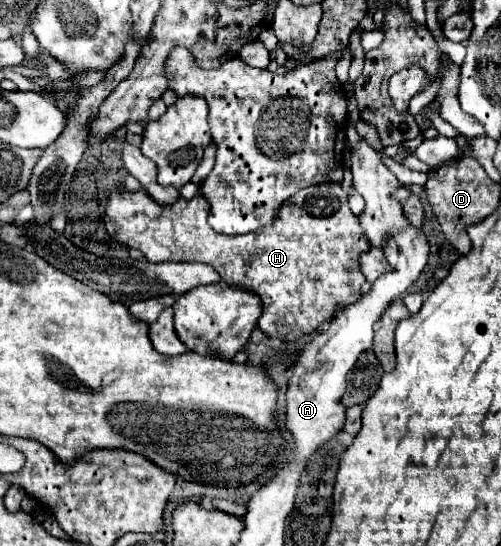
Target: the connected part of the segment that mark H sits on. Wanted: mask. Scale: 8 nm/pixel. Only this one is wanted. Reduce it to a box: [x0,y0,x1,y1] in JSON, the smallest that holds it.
[105,182,369,342]

